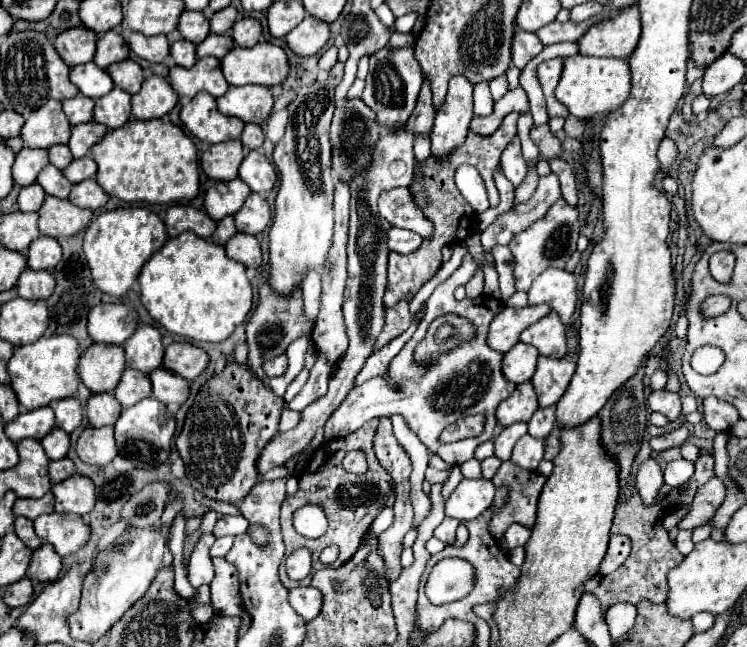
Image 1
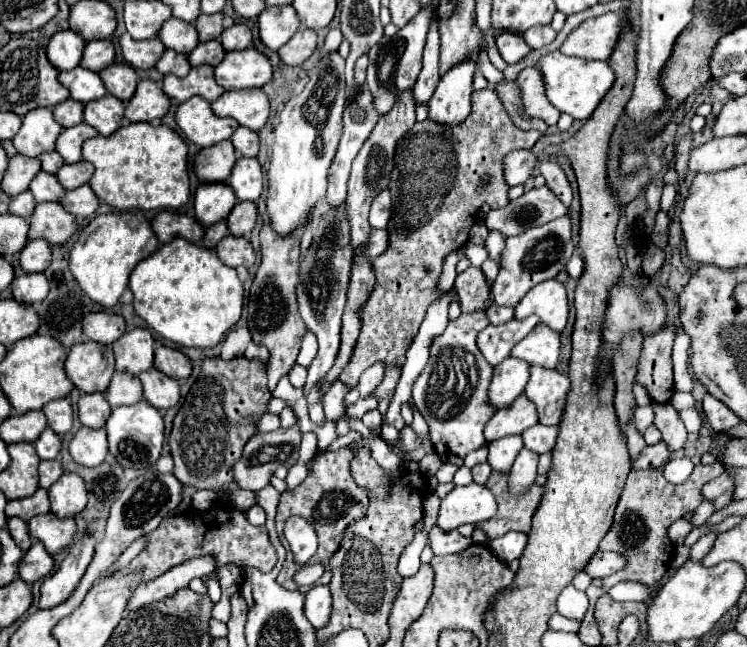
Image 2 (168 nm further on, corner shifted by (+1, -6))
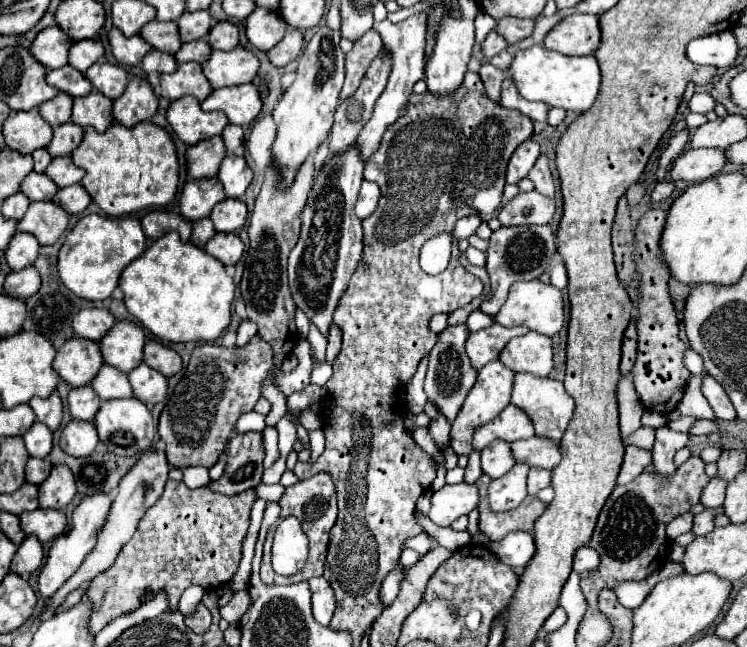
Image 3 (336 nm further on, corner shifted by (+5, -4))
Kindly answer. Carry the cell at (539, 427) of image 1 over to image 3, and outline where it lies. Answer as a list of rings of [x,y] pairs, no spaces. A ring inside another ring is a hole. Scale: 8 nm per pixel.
[[[533,435],[529,439],[513,441],[511,451],[513,451],[515,461],[523,461],[523,463],[527,463],[531,467],[553,469],[561,461],[559,447],[551,437]]]

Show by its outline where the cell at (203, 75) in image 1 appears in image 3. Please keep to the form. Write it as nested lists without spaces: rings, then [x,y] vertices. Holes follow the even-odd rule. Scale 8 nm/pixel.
[[[181,63],[175,73],[161,75],[161,97],[175,101],[183,95],[193,95],[195,99],[203,101],[213,93],[211,83],[203,75],[201,63]]]

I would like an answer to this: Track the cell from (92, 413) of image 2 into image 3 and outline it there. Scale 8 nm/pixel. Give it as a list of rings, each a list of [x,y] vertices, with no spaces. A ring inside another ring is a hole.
[[[79,387],[71,389],[69,393],[69,413],[73,419],[83,419],[83,421],[93,421],[97,411],[101,407],[101,399],[97,399],[97,393],[93,387]]]

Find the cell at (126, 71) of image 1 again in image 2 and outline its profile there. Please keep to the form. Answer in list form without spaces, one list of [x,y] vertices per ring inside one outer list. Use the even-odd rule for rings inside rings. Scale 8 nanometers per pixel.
[[[117,63],[117,65],[109,65],[99,73],[103,85],[107,87],[107,93],[115,95],[121,101],[129,101],[137,89],[137,73],[133,67]]]

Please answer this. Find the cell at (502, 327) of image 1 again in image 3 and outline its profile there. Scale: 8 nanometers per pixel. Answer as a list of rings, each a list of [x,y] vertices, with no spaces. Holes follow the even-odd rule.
[[[493,323],[487,329],[479,329],[475,333],[469,335],[467,339],[467,355],[473,363],[475,369],[485,367],[489,361],[495,361],[503,347],[519,335],[525,335],[529,329],[525,325],[517,325],[517,327],[503,327],[499,323]]]

